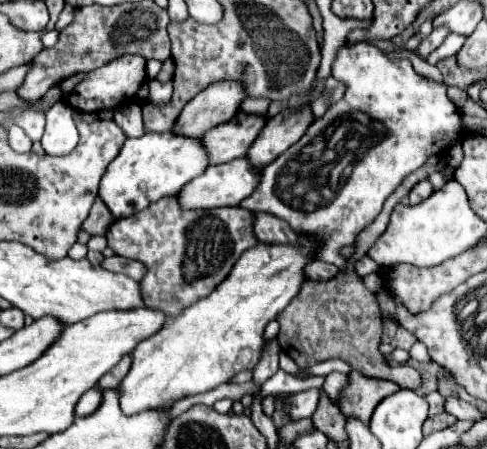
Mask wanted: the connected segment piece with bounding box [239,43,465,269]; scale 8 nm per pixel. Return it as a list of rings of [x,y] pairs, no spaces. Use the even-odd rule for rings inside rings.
[[[343,43],[331,65],[331,77],[345,83],[345,95],[339,103],[329,107],[329,111],[305,131],[305,135],[291,145],[277,161],[261,169],[259,183],[247,199],[239,205],[249,211],[265,211],[285,219],[297,235],[306,235],[317,242],[315,259],[327,261],[343,269],[345,259],[339,255],[343,245],[353,245],[357,233],[367,227],[381,211],[385,199],[395,191],[395,187],[413,171],[425,165],[435,147],[435,139],[447,135],[453,141],[461,139],[463,123],[457,107],[447,97],[443,85],[413,73],[409,59],[389,59],[385,51],[371,43]],[[365,115],[369,121],[365,123]]]

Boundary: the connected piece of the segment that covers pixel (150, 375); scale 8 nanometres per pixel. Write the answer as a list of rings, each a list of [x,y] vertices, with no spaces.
[[[299,237],[299,241],[301,247],[275,247],[259,243],[257,247],[247,249],[235,263],[229,277],[213,293],[209,293],[199,303],[187,307],[179,317],[169,319],[165,327],[157,331],[157,335],[151,335],[149,339],[141,341],[131,353],[133,367],[129,369],[129,375],[117,387],[121,411],[125,415],[137,415],[147,409],[169,409],[183,397],[215,389],[217,385],[227,383],[239,371],[255,367],[261,357],[261,347],[265,343],[265,325],[289,305],[289,301],[299,293],[301,283],[307,279],[303,275],[303,267],[313,259],[313,243],[303,237]]]

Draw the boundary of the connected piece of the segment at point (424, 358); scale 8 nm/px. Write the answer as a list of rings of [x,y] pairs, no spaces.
[[[416,341],[412,346],[410,350],[410,357],[422,363],[431,361],[426,346],[420,341]]]

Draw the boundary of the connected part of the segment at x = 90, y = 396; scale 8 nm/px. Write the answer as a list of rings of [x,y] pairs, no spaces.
[[[89,389],[85,391],[85,395],[79,399],[79,409],[75,411],[75,417],[87,417],[93,411],[97,411],[99,403],[103,401],[103,393],[97,389]]]

